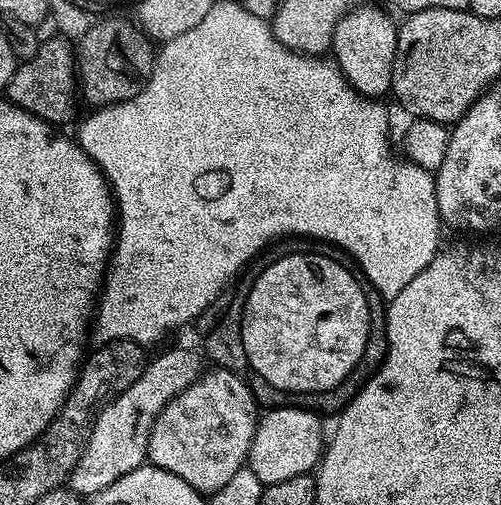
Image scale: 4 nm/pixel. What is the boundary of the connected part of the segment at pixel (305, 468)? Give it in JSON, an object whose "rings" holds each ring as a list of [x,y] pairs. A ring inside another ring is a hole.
{"rings":[[[271,408],[261,414],[259,423],[254,429],[254,438],[250,444],[248,467],[262,481],[263,486],[284,483],[284,479],[307,476],[321,462],[324,452],[324,433],[319,414],[308,409]]]}

